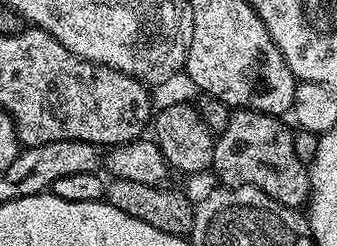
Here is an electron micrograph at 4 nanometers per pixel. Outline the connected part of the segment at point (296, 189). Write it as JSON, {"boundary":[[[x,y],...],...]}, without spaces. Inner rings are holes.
{"boundary":[[[242,108],[231,113],[229,125],[224,132],[216,136],[214,146],[214,158],[211,171],[221,185],[229,188],[257,188],[265,192],[270,198],[282,202],[287,208],[303,209],[310,199],[312,187],[308,177],[309,165],[303,164],[294,150],[294,132],[284,125],[285,121],[279,116],[267,116],[261,112],[252,112],[248,108]]]}

